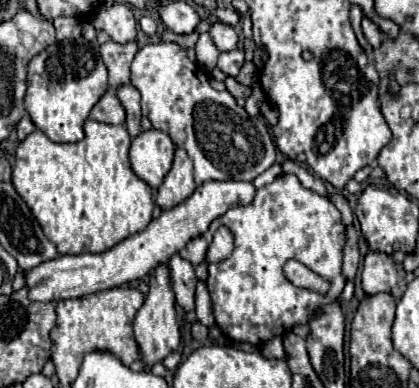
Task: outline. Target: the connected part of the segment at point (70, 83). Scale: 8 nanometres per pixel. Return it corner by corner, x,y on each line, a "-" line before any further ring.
78,38
48,46
28,66
28,92
24,108
32,122
54,142
78,142
84,138
84,122
94,104
108,90
108,70
100,60
98,46

